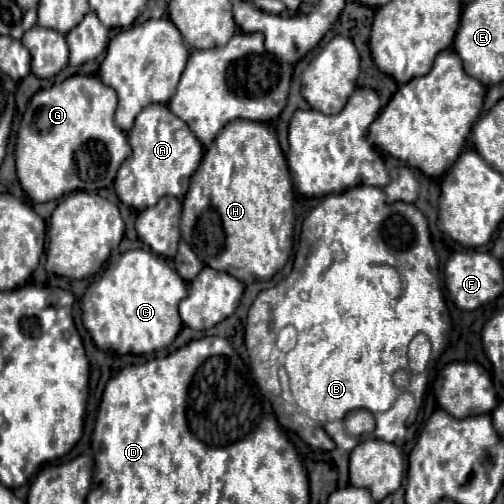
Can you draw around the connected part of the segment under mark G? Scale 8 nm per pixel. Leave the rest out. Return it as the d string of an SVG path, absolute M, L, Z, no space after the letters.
M73 75L51 89L37 91L21 119L15 145L17 177L25 193L47 203L71 191L99 191L113 185L117 169L129 157L129 141L115 121L117 93L97 75Z

